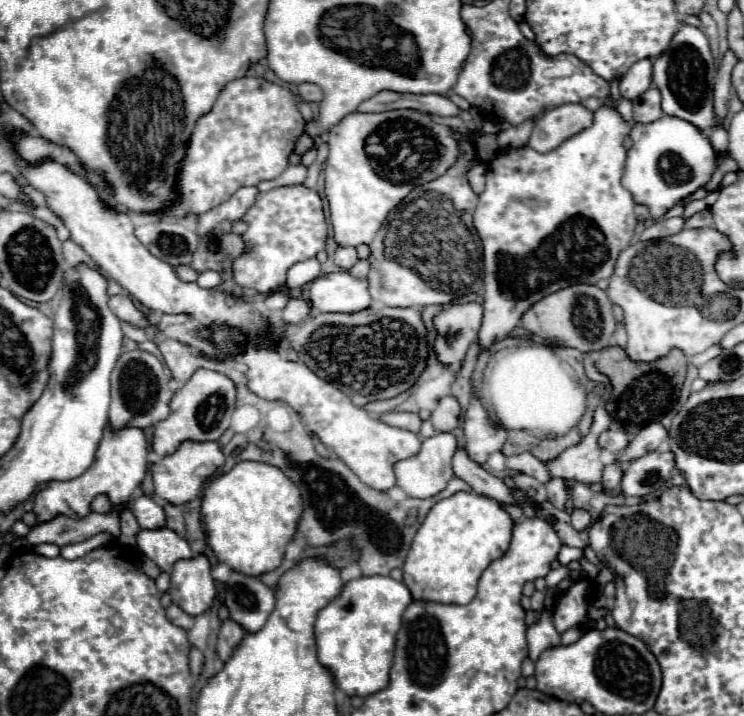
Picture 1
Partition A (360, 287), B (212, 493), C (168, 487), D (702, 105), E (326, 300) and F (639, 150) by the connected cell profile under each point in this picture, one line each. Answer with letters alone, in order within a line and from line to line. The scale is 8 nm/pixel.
A E
B
C
D
F

